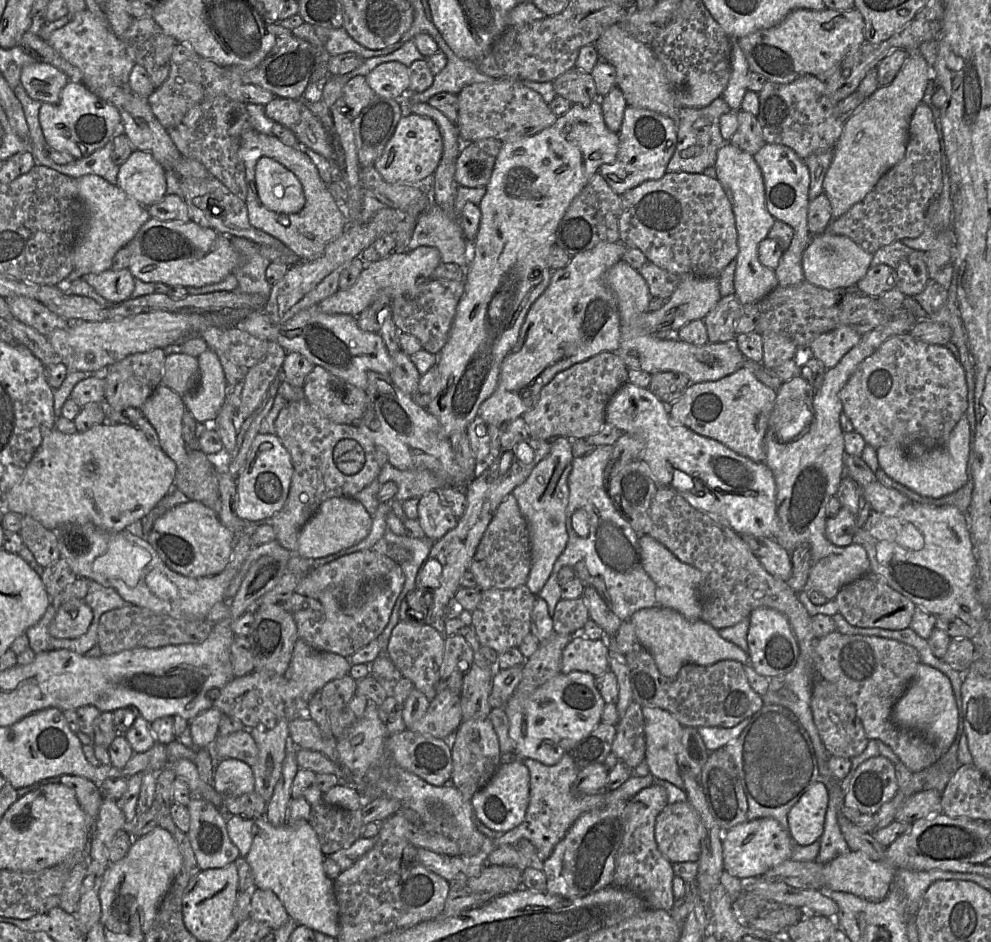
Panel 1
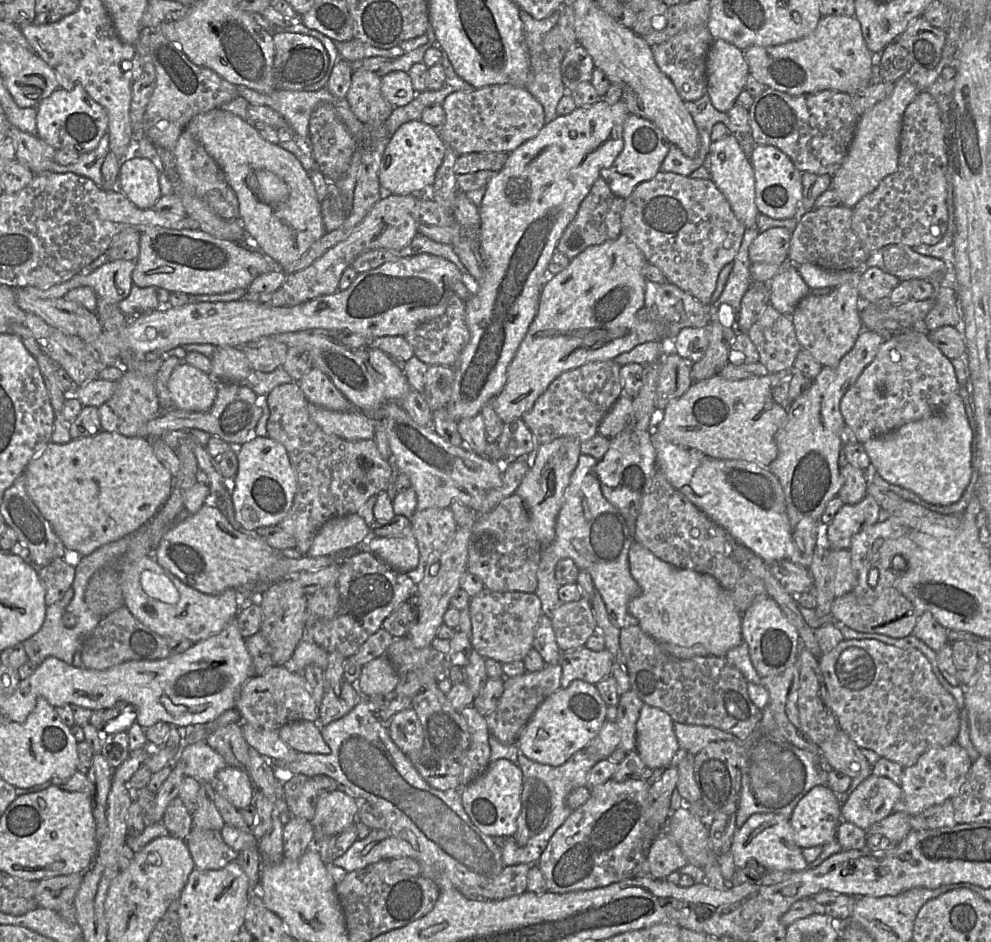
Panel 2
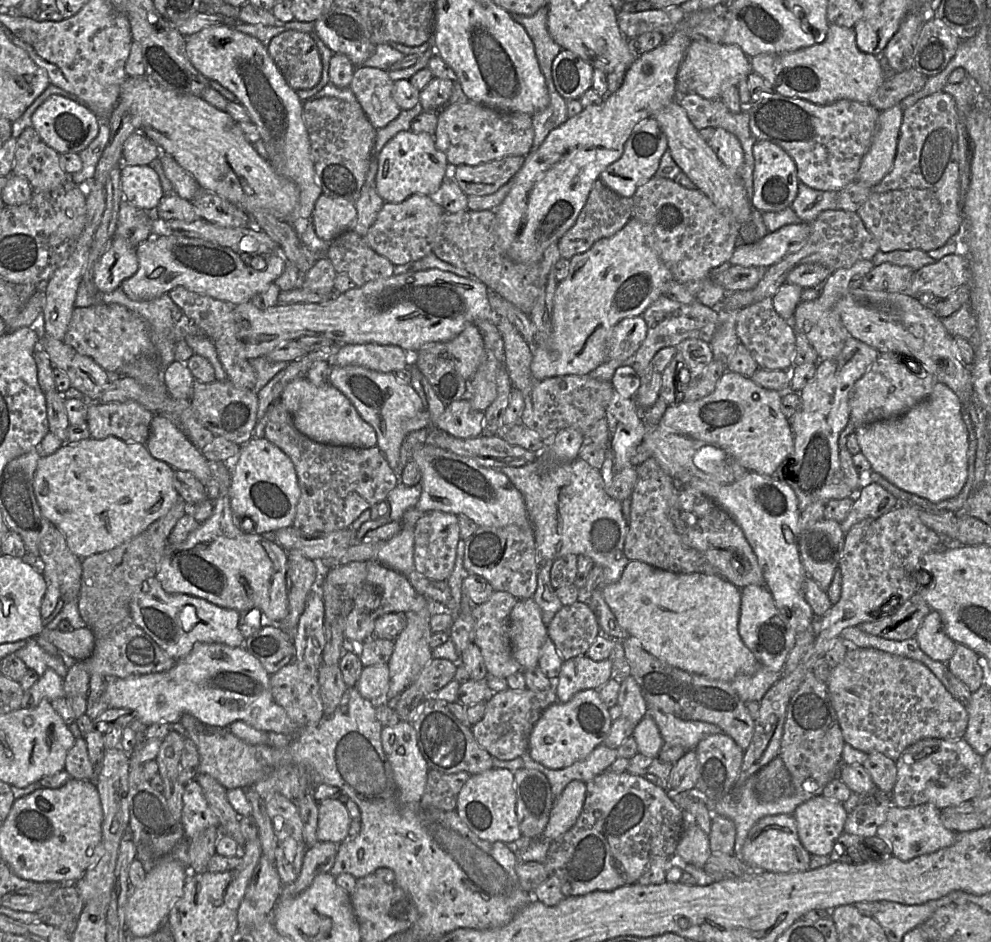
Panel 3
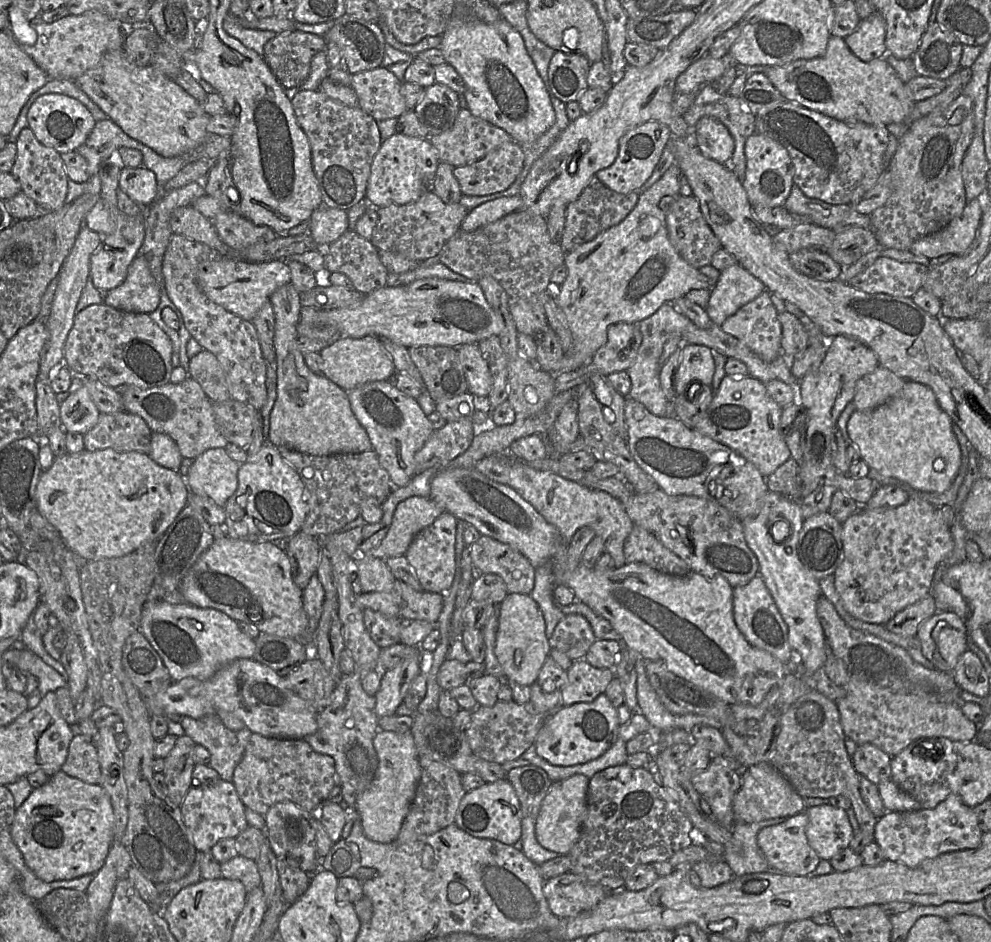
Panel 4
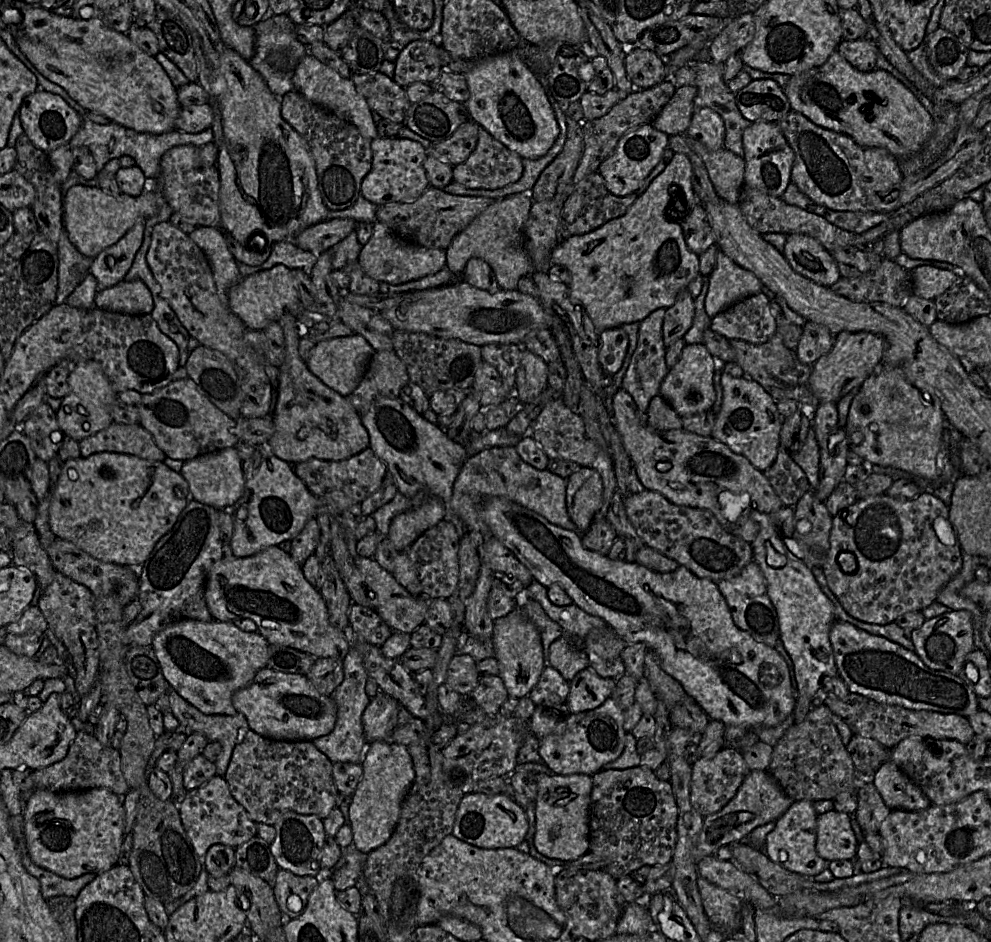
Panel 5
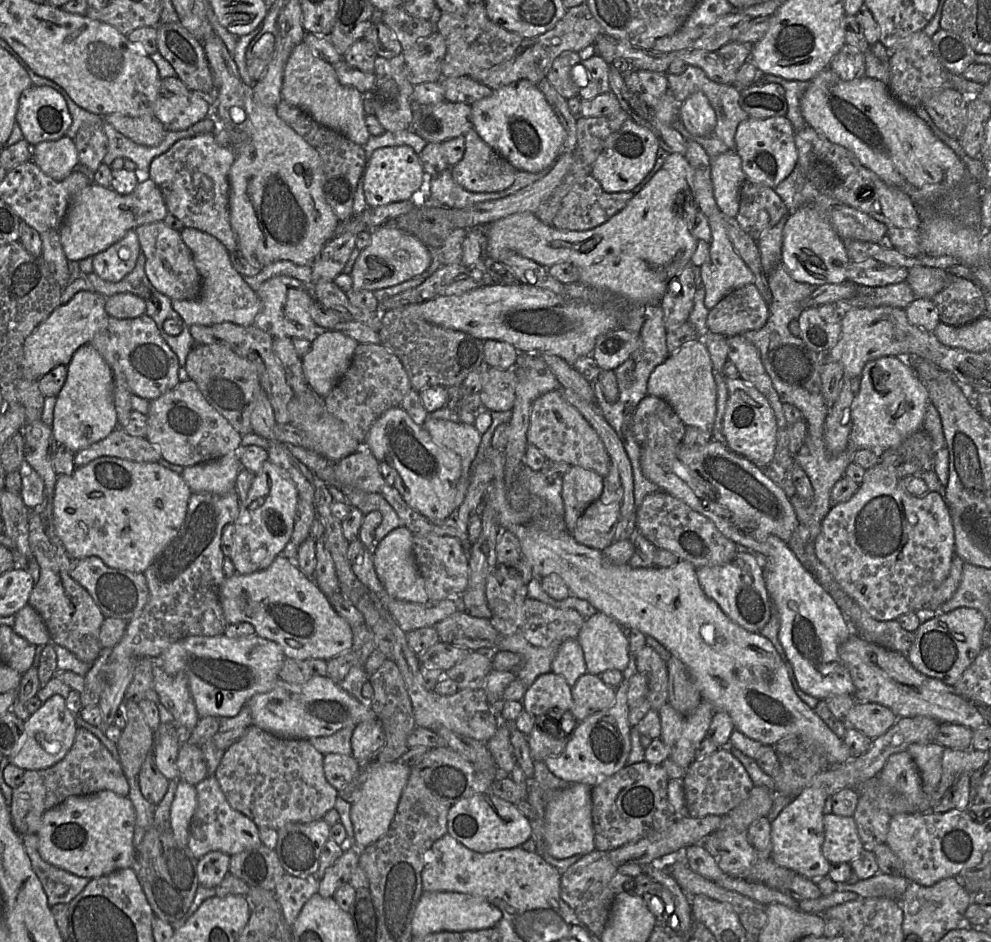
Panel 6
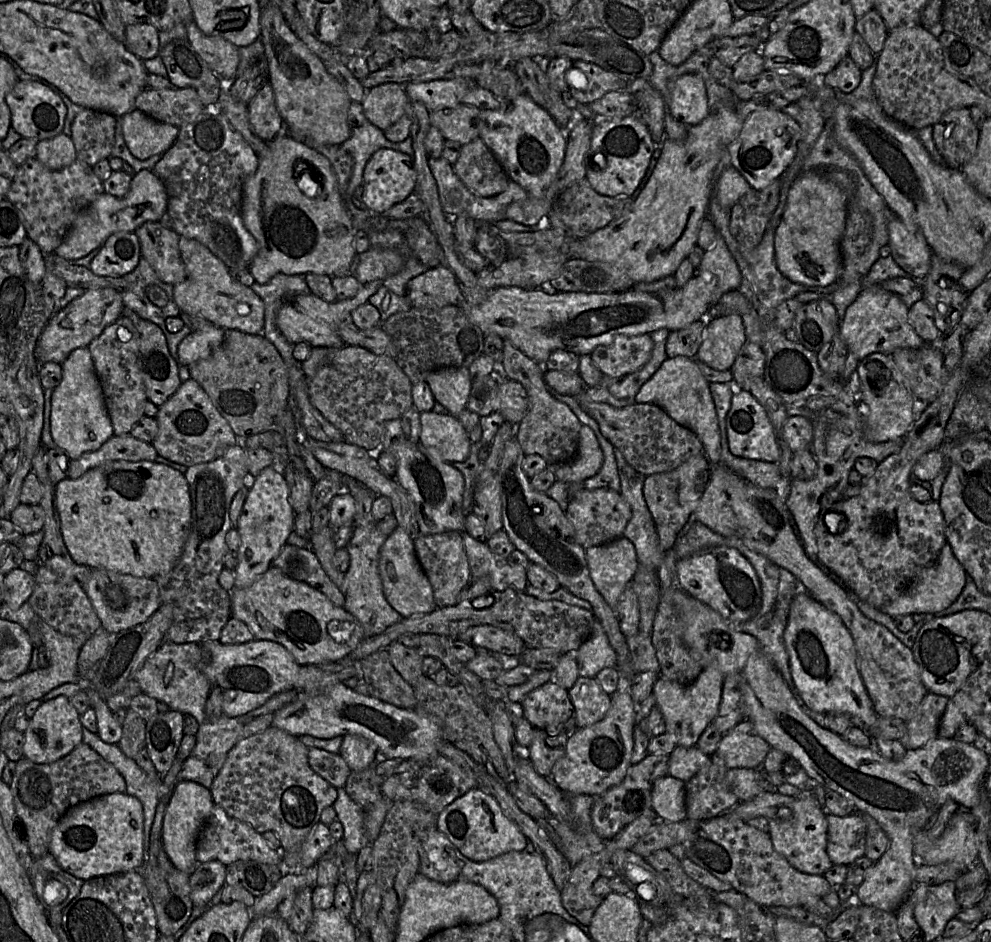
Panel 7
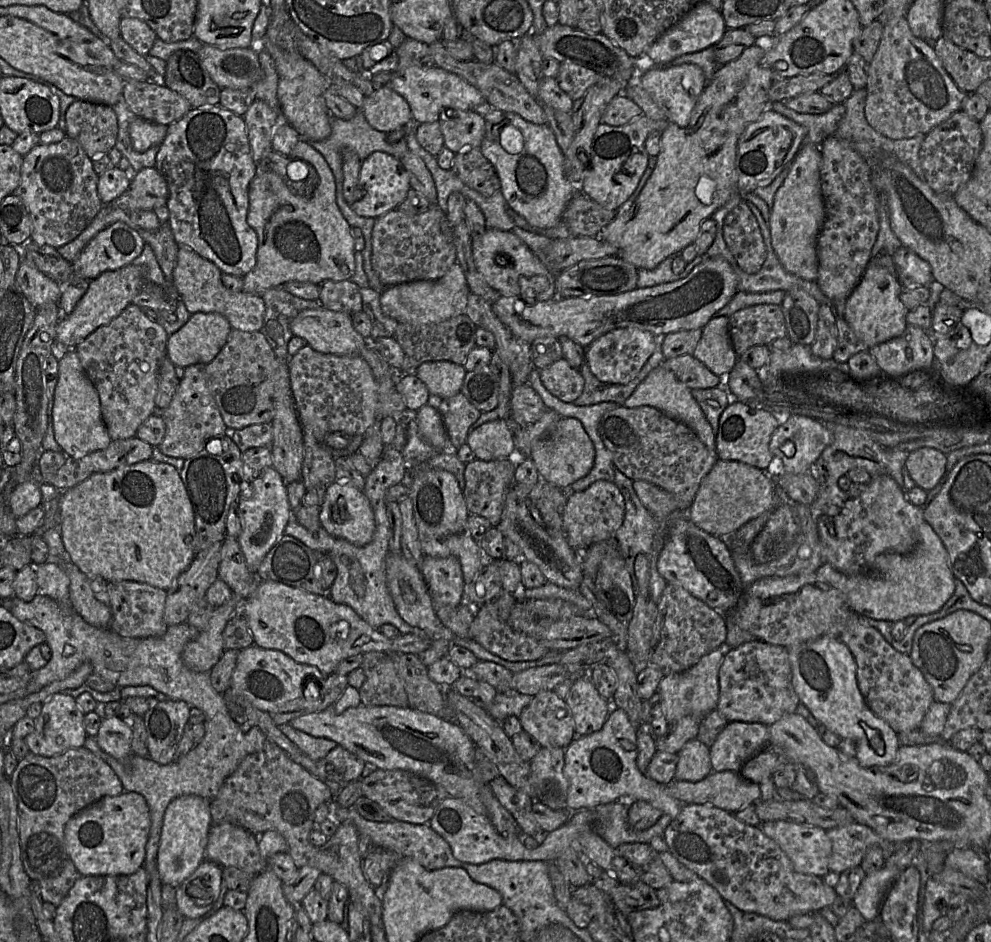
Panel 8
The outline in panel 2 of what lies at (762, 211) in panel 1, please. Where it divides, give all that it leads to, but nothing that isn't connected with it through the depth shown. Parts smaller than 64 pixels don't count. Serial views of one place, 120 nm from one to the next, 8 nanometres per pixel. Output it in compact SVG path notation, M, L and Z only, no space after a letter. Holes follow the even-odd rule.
M728 133L712 142L704 166L710 172L710 179L727 198L736 217L746 228L757 226L759 211L755 201L754 169L736 137Z

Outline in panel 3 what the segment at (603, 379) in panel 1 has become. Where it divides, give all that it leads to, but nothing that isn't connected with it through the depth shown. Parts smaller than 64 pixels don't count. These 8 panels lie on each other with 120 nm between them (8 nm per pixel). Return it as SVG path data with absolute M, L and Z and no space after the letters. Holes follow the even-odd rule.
M496 316L497 328L504 343L504 365L512 387L522 393L525 403L519 422L535 431L543 441L550 441L562 429L574 428L584 433L598 420L605 418L607 405L615 391L610 381L595 379L590 374L536 379L531 372L531 346L506 317Z

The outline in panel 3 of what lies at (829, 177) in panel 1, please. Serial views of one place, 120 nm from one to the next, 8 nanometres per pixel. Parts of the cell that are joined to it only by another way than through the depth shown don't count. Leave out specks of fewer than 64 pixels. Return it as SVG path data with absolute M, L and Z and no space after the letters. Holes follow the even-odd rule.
M899 104L880 111L878 127L857 174L857 182L873 187L891 171L904 110Z

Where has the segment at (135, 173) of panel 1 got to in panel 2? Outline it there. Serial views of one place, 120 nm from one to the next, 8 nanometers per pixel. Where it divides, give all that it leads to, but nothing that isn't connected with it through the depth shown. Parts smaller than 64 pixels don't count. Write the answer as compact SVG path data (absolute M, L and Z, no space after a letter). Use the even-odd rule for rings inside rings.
M129 155L121 161L117 188L139 209L152 209L162 196L157 161Z

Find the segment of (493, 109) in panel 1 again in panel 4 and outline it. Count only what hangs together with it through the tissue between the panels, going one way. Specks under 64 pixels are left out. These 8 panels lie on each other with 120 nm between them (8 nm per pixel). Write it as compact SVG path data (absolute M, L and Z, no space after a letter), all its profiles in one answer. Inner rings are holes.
M462 106L454 124L445 132L429 136L432 146L436 149L440 161L453 167L461 167L473 163L499 145L513 141L511 136L502 128L474 116L466 106Z

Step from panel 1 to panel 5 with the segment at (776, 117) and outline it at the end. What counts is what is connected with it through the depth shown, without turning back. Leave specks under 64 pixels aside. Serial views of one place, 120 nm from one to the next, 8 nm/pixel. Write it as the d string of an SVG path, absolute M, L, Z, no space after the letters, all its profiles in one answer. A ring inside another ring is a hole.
M794 110L778 123L795 154L791 181L818 204L837 211L880 212L880 201L903 178L900 160L885 148L860 146L848 135L818 126Z

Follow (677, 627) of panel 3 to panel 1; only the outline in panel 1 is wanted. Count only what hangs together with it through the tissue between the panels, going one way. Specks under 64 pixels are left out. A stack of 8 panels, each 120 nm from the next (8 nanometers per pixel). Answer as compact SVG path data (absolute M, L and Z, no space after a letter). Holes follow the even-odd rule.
M639 535L639 546L643 568L655 584L656 605L675 610L690 621L701 619L700 586L704 574L695 567L681 562L649 535Z

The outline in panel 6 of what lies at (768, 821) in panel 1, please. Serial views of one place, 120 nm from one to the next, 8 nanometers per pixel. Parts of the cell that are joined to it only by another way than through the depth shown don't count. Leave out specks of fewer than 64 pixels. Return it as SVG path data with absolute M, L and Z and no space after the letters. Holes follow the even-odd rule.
M926 716L898 718L886 733L873 739L870 748L864 754L840 765L830 766L828 770L815 776L810 784L770 823L773 861L809 879L819 879L828 875L831 863L822 853L823 808L826 798L844 788L859 788L868 780L878 777L887 759L894 753L906 751L910 744L935 742L938 727L939 723L936 720Z

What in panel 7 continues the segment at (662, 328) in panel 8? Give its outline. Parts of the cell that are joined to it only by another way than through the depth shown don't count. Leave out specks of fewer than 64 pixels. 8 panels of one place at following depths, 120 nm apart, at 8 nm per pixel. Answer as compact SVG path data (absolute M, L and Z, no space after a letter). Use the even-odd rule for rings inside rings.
M695 274L684 286L676 287L674 289L665 289L654 293L641 292L635 290L627 290L624 292L613 292L613 293L586 293L586 292L558 292L554 295L546 294L542 291L541 286L536 289L523 289L519 287L499 287L492 290L488 298L481 304L476 306L467 306L464 304L461 306L468 317L468 319L478 326L484 335L495 334L503 340L509 340L518 349L520 349L529 358L539 364L544 364L549 358L550 354L555 350L566 350L573 352L579 356L590 355L593 350L602 344L607 344L617 335L640 335L640 334L651 334L653 331L660 328L666 328L669 331L679 330L693 323L694 321L700 320L701 317L706 314L711 308L711 298L713 294L713 279L710 275Z

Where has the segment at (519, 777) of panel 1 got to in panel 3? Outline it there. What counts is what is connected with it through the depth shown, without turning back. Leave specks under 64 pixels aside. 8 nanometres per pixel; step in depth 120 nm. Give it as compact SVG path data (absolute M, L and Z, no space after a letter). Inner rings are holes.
M493 767L471 775L457 794L456 810L463 823L482 840L509 843L522 837L516 813L514 772L508 769Z

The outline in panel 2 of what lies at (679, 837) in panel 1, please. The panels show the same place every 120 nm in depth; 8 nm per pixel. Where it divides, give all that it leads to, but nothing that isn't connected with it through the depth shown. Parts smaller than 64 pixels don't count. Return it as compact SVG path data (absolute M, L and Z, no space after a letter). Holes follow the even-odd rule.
M661 831L649 848L647 864L650 877L663 880L672 872L679 871L687 860L678 845Z

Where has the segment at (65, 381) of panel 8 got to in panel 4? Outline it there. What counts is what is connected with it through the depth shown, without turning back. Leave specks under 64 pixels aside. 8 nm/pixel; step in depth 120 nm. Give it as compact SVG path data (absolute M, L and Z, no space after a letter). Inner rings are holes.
M74 376L73 385L68 391L70 392L69 397L60 405L62 428L66 432L77 432L84 435L97 424L101 412L94 404L87 388L82 384L74 384Z

